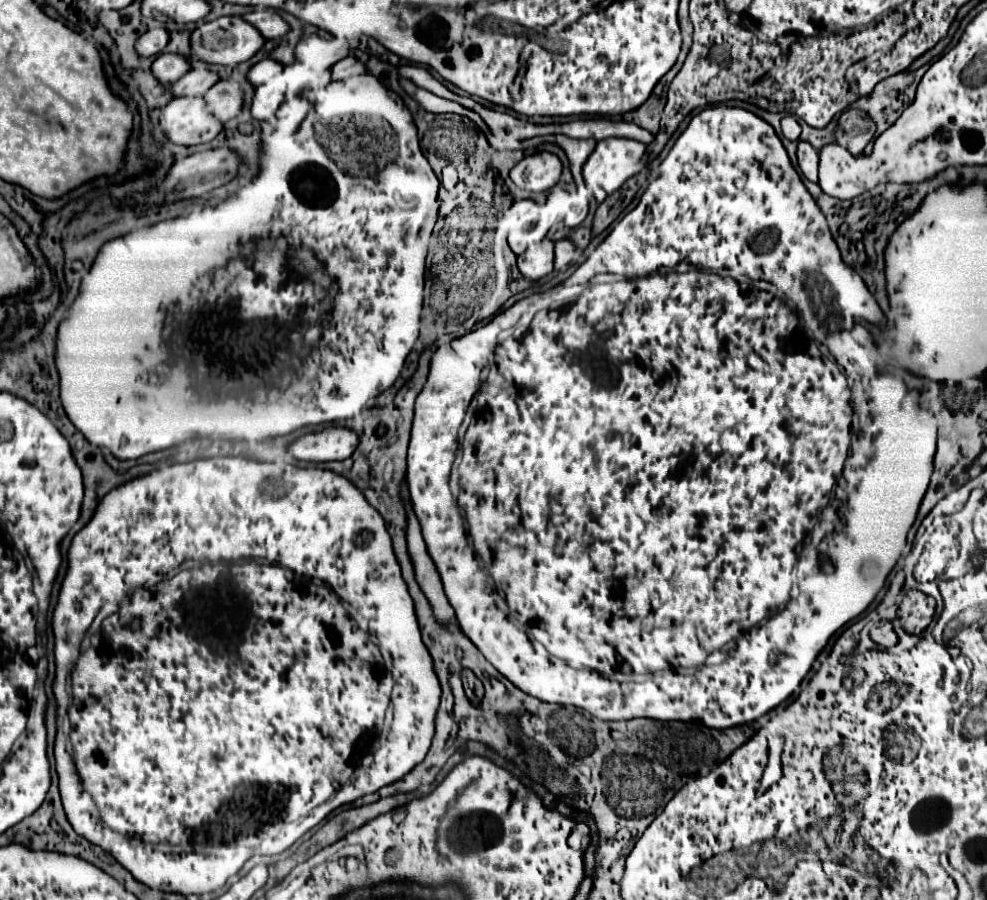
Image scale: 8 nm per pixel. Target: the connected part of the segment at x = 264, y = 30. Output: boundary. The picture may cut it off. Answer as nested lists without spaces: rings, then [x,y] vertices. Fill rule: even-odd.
[[[255,10],[243,14],[241,18],[255,26],[263,38],[281,38],[289,30],[287,22],[273,10]]]

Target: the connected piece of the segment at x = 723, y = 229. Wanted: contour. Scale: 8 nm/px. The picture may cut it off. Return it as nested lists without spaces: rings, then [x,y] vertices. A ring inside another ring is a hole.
[[[713,106],[713,108],[707,108],[707,110],[703,110],[703,112],[699,112],[699,114],[697,114],[697,116],[695,116],[695,118],[693,118],[693,120],[691,120],[691,122],[689,122],[689,126],[687,126],[687,128],[685,128],[685,132],[683,132],[683,134],[681,134],[681,136],[679,136],[679,138],[677,138],[677,142],[675,142],[675,146],[673,146],[673,148],[671,148],[671,152],[669,152],[669,154],[667,154],[667,158],[665,158],[665,160],[663,160],[663,164],[661,164],[661,166],[659,166],[659,176],[657,176],[657,178],[655,178],[655,180],[651,180],[651,182],[649,182],[649,186],[648,186],[648,188],[647,188],[647,190],[645,190],[645,194],[643,194],[643,198],[641,198],[641,202],[639,202],[639,206],[637,206],[637,207],[636,207],[636,208],[635,208],[635,209],[633,209],[633,210],[632,210],[632,211],[631,211],[631,212],[629,212],[629,213],[628,213],[628,214],[626,214],[626,215],[625,215],[625,216],[624,216],[624,217],[623,217],[623,218],[622,218],[622,219],[621,219],[621,220],[620,220],[620,221],[619,221],[619,222],[618,222],[618,223],[617,223],[617,224],[616,224],[616,225],[615,225],[615,226],[614,226],[614,228],[613,228],[613,229],[612,229],[612,231],[611,231],[611,233],[610,233],[610,234],[609,234],[609,235],[608,235],[608,236],[607,236],[607,237],[606,237],[606,238],[605,238],[605,239],[604,239],[604,240],[603,240],[603,244],[600,244],[600,245],[599,245],[599,248],[596,248],[596,249],[595,249],[595,250],[594,250],[594,251],[593,251],[593,253],[592,253],[592,254],[591,254],[591,255],[590,255],[590,256],[589,256],[589,258],[588,258],[588,259],[587,259],[587,260],[586,260],[586,261],[585,261],[585,262],[584,262],[584,263],[583,263],[583,264],[581,264],[581,265],[580,265],[580,266],[579,266],[579,267],[578,267],[578,268],[577,268],[577,269],[576,269],[576,270],[575,270],[575,272],[574,272],[574,273],[573,273],[573,274],[572,274],[572,276],[570,276],[570,277],[569,277],[569,278],[568,278],[568,279],[567,279],[567,280],[565,280],[565,281],[564,281],[564,282],[563,282],[563,283],[562,283],[562,284],[560,284],[560,285],[558,285],[558,286],[556,286],[556,287],[554,287],[554,288],[553,288],[553,289],[551,289],[551,290],[550,290],[550,291],[548,291],[548,292],[545,292],[545,293],[538,293],[538,294],[534,294],[534,295],[532,295],[532,296],[530,296],[530,297],[527,297],[527,298],[524,298],[524,299],[522,299],[522,300],[520,300],[520,301],[518,301],[518,302],[517,302],[517,303],[515,303],[515,304],[514,304],[514,305],[513,305],[513,306],[512,306],[512,307],[510,307],[510,308],[509,308],[509,309],[507,309],[507,310],[505,310],[505,311],[504,311],[504,310],[503,310],[503,311],[500,311],[500,312],[502,312],[502,313],[500,313],[500,314],[499,314],[499,313],[498,313],[498,314],[496,314],[496,316],[495,316],[495,317],[494,317],[494,318],[493,318],[493,320],[491,320],[491,321],[490,321],[490,322],[489,322],[489,323],[488,323],[488,324],[487,324],[487,326],[483,326],[483,328],[479,328],[479,330],[473,330],[473,332],[469,332],[469,334],[465,334],[465,336],[461,336],[461,338],[455,338],[455,340],[451,340],[451,342],[449,342],[449,344],[443,344],[443,346],[439,346],[439,348],[437,348],[437,352],[435,352],[435,354],[433,354],[433,360],[431,360],[431,372],[429,372],[429,376],[427,376],[427,382],[425,382],[425,388],[423,388],[423,390],[421,390],[421,394],[419,394],[419,398],[417,398],[417,402],[415,402],[415,420],[413,420],[413,430],[411,430],[411,442],[409,442],[409,456],[407,456],[407,486],[409,486],[409,494],[411,494],[411,504],[413,504],[413,510],[415,510],[415,516],[417,516],[417,520],[419,520],[419,524],[421,524],[421,530],[423,530],[423,538],[425,538],[425,544],[427,544],[427,552],[429,552],[429,556],[431,556],[431,558],[433,558],[433,562],[435,562],[435,566],[437,566],[437,572],[439,572],[439,574],[441,574],[441,582],[443,582],[443,590],[445,590],[445,594],[447,594],[447,600],[449,600],[449,604],[451,604],[451,606],[453,606],[453,610],[455,610],[455,616],[457,616],[457,622],[459,622],[459,626],[461,626],[461,628],[463,628],[463,630],[465,630],[465,634],[467,634],[467,636],[469,636],[469,638],[471,638],[471,642],[475,642],[475,646],[477,646],[477,648],[479,648],[479,650],[481,650],[481,654],[485,654],[485,658],[487,658],[487,660],[489,660],[489,662],[491,662],[491,664],[493,664],[493,666],[495,666],[495,668],[497,668],[497,670],[499,670],[499,672],[501,672],[501,674],[505,674],[505,676],[507,676],[507,678],[509,678],[509,680],[511,680],[511,682],[513,682],[513,684],[515,684],[515,686],[517,686],[517,688],[521,688],[521,690],[523,690],[523,692],[527,692],[527,694],[531,694],[531,696],[535,696],[535,698],[539,698],[539,700],[543,700],[543,702],[555,702],[555,704],[573,704],[573,706],[577,706],[577,708],[583,708],[583,710],[587,710],[587,712],[589,712],[589,714],[595,714],[595,716],[597,716],[597,718],[601,718],[601,720],[631,720],[631,718],[653,718],[653,720],[665,720],[665,722],[667,722],[667,720],[683,720],[683,722],[687,722],[687,720],[701,720],[701,722],[703,722],[703,724],[705,724],[705,726],[711,726],[711,728],[719,728],[719,730],[723,730],[723,728],[733,728],[733,726],[737,726],[737,724],[747,724],[747,722],[753,722],[753,720],[757,720],[757,718],[759,718],[759,716],[763,716],[763,714],[767,714],[767,712],[769,712],[769,710],[773,710],[773,708],[775,708],[775,706],[779,706],[779,704],[781,704],[781,702],[783,702],[783,700],[787,700],[787,698],[789,698],[789,696],[791,696],[791,694],[793,694],[793,690],[795,690],[795,688],[797,688],[797,686],[799,686],[799,684],[801,684],[801,680],[803,680],[803,678],[805,678],[805,676],[807,676],[807,672],[809,672],[809,670],[791,670],[791,662],[795,662],[795,658],[791,658],[791,654],[795,654],[795,642],[799,642],[799,638],[803,638],[803,632],[805,632],[805,634],[807,634],[807,626],[811,626],[811,618],[817,618],[817,596],[829,596],[829,586],[827,586],[827,582],[823,582],[823,586],[819,586],[819,578],[815,578],[815,586],[799,586],[799,590],[803,590],[803,594],[799,594],[799,596],[797,596],[797,598],[795,598],[795,600],[789,600],[789,590],[791,590],[791,584],[793,584],[793,582],[791,582],[791,570],[793,570],[793,566],[795,566],[795,562],[797,562],[797,554],[795,554],[795,546],[797,546],[797,544],[801,544],[801,542],[803,542],[803,540],[805,540],[805,536],[807,536],[807,534],[809,534],[809,522],[811,522],[811,516],[813,516],[813,520],[817,520],[817,512],[819,512],[819,510],[823,510],[823,506],[827,506],[827,504],[829,504],[829,494],[831,494],[831,490],[833,490],[833,486],[835,486],[835,482],[837,482],[837,478],[839,478],[839,472],[841,472],[841,470],[843,470],[843,462],[845,462],[845,458],[847,458],[847,448],[849,448],[849,442],[851,442],[851,418],[853,418],[853,408],[851,408],[851,404],[849,404],[849,388],[847,388],[847,382],[845,382],[845,374],[843,374],[843,372],[841,372],[841,370],[839,370],[839,368],[837,368],[837,366],[835,366],[835,364],[833,364],[833,362],[831,362],[831,360],[829,360],[829,358],[827,358],[827,356],[823,356],[823,352],[821,352],[821,348],[819,348],[819,342],[817,342],[817,340],[815,340],[815,338],[813,338],[813,332],[811,332],[811,336],[809,336],[809,332],[807,332],[807,330],[805,330],[805,328],[803,328],[803,326],[801,326],[801,322],[799,322],[799,316],[797,316],[797,314],[795,314],[795,310],[793,310],[793,312],[791,312],[791,308],[789,308],[789,306],[787,306],[787,304],[785,304],[785,302],[783,302],[783,300],[779,300],[779,298],[775,298],[775,296],[773,296],[773,294],[769,294],[769,292],[763,292],[763,290],[757,290],[757,288],[755,288],[755,286],[749,286],[749,284],[743,284],[743,282],[737,282],[737,280],[735,280],[735,278],[733,278],[733,272],[739,272],[739,274],[743,274],[743,276],[747,276],[747,278],[751,278],[751,280],[765,280],[765,282],[769,282],[769,284],[773,284],[773,286],[775,286],[775,288],[777,288],[777,290],[783,290],[783,294],[791,294],[791,290],[795,290],[795,286],[799,286],[799,282],[803,282],[803,278],[807,278],[807,274],[819,274],[819,278],[827,278],[827,282],[835,282],[835,274],[839,274],[839,270],[843,270],[843,274],[851,274],[851,268],[849,268],[849,266],[847,266],[847,264],[843,264],[843,260],[841,260],[841,254],[839,254],[839,248],[837,248],[837,244],[835,244],[835,240],[833,240],[833,236],[831,236],[831,232],[829,232],[829,226],[827,226],[827,220],[825,220],[825,216],[823,216],[823,214],[821,214],[821,210],[819,210],[819,206],[817,206],[817,204],[815,204],[815,200],[813,200],[813,196],[811,196],[811,194],[809,194],[809,192],[807,192],[807,188],[805,188],[805,186],[803,186],[803,182],[801,182],[801,178],[799,178],[799,174],[797,174],[797,172],[795,172],[795,168],[793,168],[793,166],[791,166],[791,160],[789,160],[789,156],[787,156],[787,152],[785,152],[785,148],[783,148],[783,144],[781,144],[781,140],[779,140],[779,136],[777,136],[777,134],[775,134],[775,130],[773,130],[773,126],[771,126],[771,124],[767,124],[767,122],[765,122],[765,120],[761,120],[761,118],[759,118],[759,116],[755,116],[755,114],[751,114],[751,112],[749,112],[749,111],[747,111],[747,110],[743,110],[743,108],[736,108],[736,107],[729,107],[729,106]],[[681,262],[687,262],[687,264],[693,264],[693,266],[695,266],[695,268],[699,268],[699,270],[703,270],[703,272],[697,272],[697,270],[689,270],[689,272],[685,272],[685,274],[677,274],[677,272],[675,272],[675,266],[677,266],[677,264],[681,264]],[[597,278],[598,278],[598,279],[599,279],[599,284],[591,284],[591,283],[592,283],[592,282],[594,282],[594,279],[597,279]],[[475,394],[477,394],[477,412],[475,412],[475,418],[473,418],[473,420],[471,420],[471,424],[469,424],[469,428],[467,428],[467,434],[465,434],[465,440],[463,440],[463,446],[461,446],[461,448],[463,448],[463,462],[461,462],[461,466],[459,466],[459,474],[461,474],[461,494],[459,494],[459,504],[457,504],[457,502],[455,502],[455,500],[453,500],[453,494],[451,494],[451,490],[449,490],[449,474],[451,474],[451,466],[453,466],[453,460],[455,460],[455,454],[457,454],[457,450],[459,450],[459,440],[457,440],[457,432],[459,432],[459,426],[461,426],[461,422],[463,422],[463,418],[465,418],[465,410],[467,410],[467,406],[469,406],[469,402],[471,402],[471,400],[473,400],[473,396],[475,396]],[[459,506],[461,506],[461,508],[463,508],[463,512],[465,512],[465,518],[467,518],[467,527],[468,527],[468,532],[469,532],[469,533],[468,533],[468,534],[469,534],[469,536],[467,536],[467,530],[465,530],[465,518],[463,518],[463,514],[461,514],[461,510],[459,510]],[[475,553],[476,553],[476,554],[478,554],[478,555],[477,555],[477,556],[478,556],[478,557],[479,557],[479,558],[481,558],[481,559],[482,559],[482,560],[483,560],[483,561],[484,561],[484,562],[485,562],[485,565],[486,565],[486,567],[487,567],[487,568],[488,568],[488,569],[489,569],[489,570],[491,570],[491,574],[493,574],[493,580],[495,580],[495,584],[497,584],[497,588],[501,588],[501,590],[503,590],[503,592],[505,592],[505,600],[507,600],[507,604],[509,604],[509,610],[511,610],[511,616],[513,616],[513,618],[512,618],[512,617],[509,617],[509,618],[510,618],[510,619],[513,619],[513,621],[514,621],[514,622],[515,622],[515,624],[513,624],[513,622],[511,622],[511,620],[509,620],[509,618],[507,618],[507,616],[505,616],[505,612],[501,612],[501,610],[499,610],[499,606],[497,606],[497,602],[495,602],[495,596],[493,596],[493,590],[491,590],[491,584],[489,584],[489,582],[491,582],[491,574],[489,574],[489,570],[485,570],[485,568],[483,568],[483,562],[481,562],[481,560],[475,560]],[[799,602],[803,602],[803,606],[807,606],[807,610],[811,610],[811,618],[805,618],[805,616],[807,616],[807,614],[793,614],[793,610],[799,610]],[[783,606],[785,606],[785,610],[787,610],[787,612],[791,612],[791,614],[793,614],[793,616],[791,616],[791,614],[779,614],[779,608],[783,608]],[[533,640],[535,640],[535,641],[537,641],[537,642],[541,642],[541,644],[543,644],[543,646],[545,646],[545,648],[547,648],[547,652],[549,652],[549,654],[547,654],[547,656],[541,656],[541,654],[537,654],[537,652],[535,652],[535,648],[533,648],[533,642],[531,642],[531,641],[533,641]],[[731,640],[733,640],[733,644],[731,644],[731,648],[729,648],[729,656],[725,656],[725,658],[723,658],[723,662],[719,662],[719,664],[711,664],[711,666],[707,666],[707,664],[705,664],[705,660],[707,660],[707,656],[709,656],[709,654],[711,654],[711,652],[715,652],[715,650],[721,650],[721,648],[723,648],[723,646],[725,646],[725,644],[729,644],[729,642],[731,642]],[[617,672],[618,672],[618,673],[622,673],[622,674],[631,674],[631,673],[634,673],[634,674],[637,674],[637,675],[639,675],[639,676],[640,676],[640,678],[639,678],[639,679],[638,679],[638,681],[631,681],[631,680],[628,680],[628,681],[622,681],[622,682],[619,682],[619,681],[617,681],[617,680],[616,680],[616,679],[614,679],[614,678],[613,678],[613,675],[614,675],[614,674],[615,674],[615,673],[617,673]]]

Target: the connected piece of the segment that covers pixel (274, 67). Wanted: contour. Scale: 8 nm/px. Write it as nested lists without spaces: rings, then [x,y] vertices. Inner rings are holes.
[[[263,60],[263,62],[255,64],[255,66],[251,66],[251,72],[247,72],[247,78],[251,80],[253,86],[259,86],[265,80],[273,78],[275,74],[279,74],[279,70],[283,70],[283,66],[279,62],[275,62],[275,60]]]

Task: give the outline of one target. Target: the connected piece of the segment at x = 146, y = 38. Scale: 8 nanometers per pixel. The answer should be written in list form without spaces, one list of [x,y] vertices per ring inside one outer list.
[[[153,28],[149,32],[145,32],[139,42],[135,42],[135,52],[141,58],[149,58],[149,56],[157,56],[161,54],[161,50],[165,48],[165,44],[169,42],[169,34],[163,28]]]

